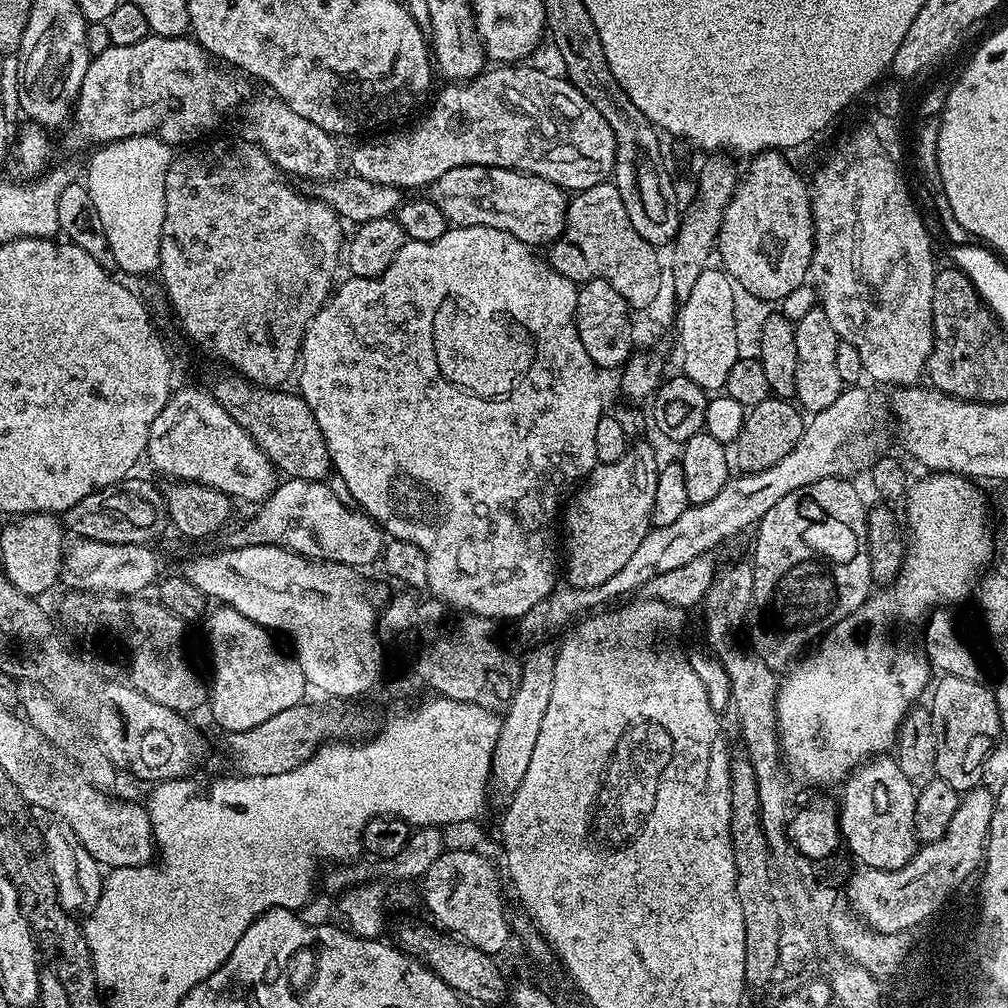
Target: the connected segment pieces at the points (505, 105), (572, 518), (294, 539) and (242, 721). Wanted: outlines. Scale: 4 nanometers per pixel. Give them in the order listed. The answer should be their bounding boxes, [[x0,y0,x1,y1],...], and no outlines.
[[356,64,617,192],[562,443,658,588],[242,479,386,568],[206,606,305,733]]

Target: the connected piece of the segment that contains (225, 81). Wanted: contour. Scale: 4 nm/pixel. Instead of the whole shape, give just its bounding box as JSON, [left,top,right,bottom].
[74,35,240,146]

